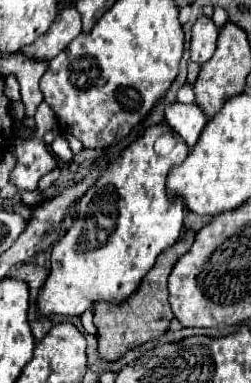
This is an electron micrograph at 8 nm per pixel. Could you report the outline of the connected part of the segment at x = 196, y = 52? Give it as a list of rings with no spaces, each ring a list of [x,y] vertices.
[[[198,17],[198,21],[192,27],[192,41],[190,41],[190,59],[198,65],[206,63],[214,51],[216,51],[216,39],[218,39],[218,27],[208,17]]]

